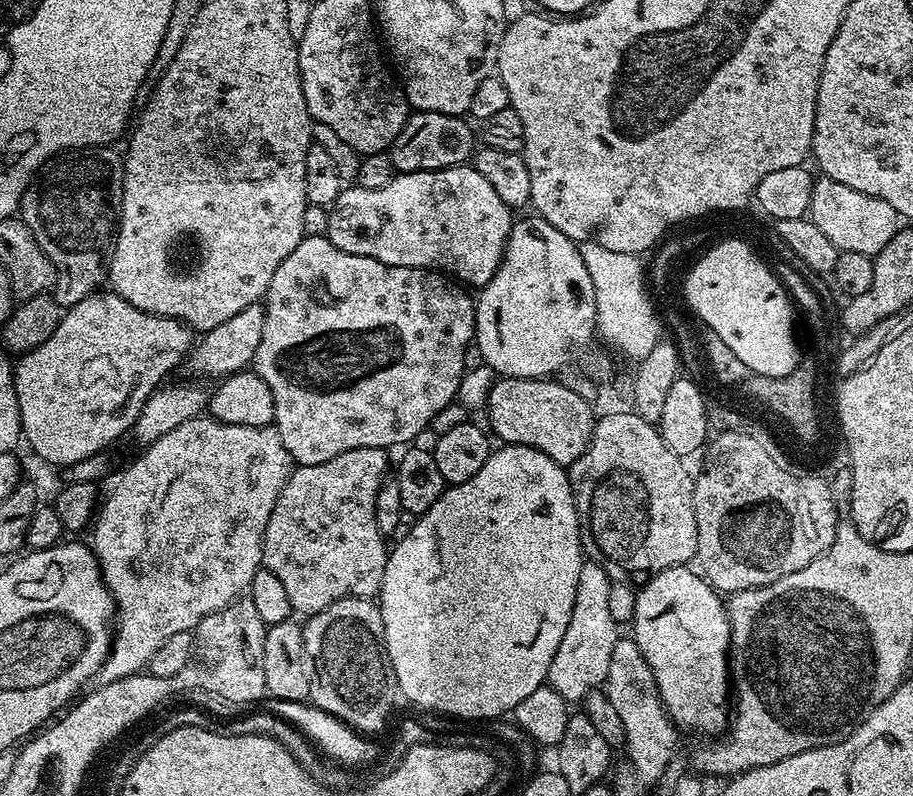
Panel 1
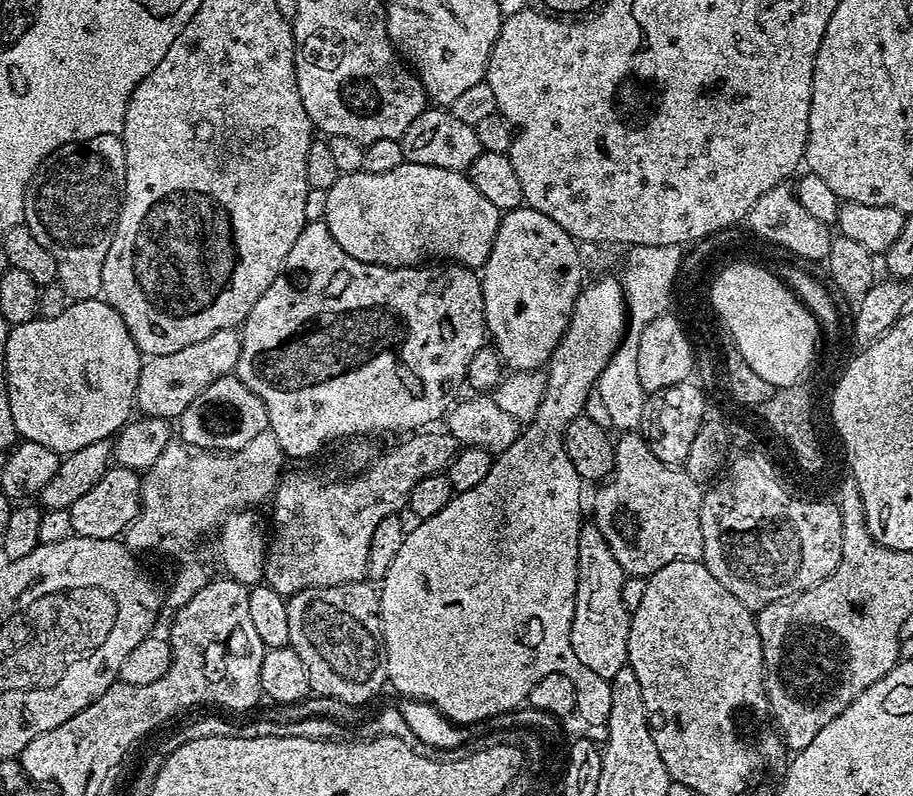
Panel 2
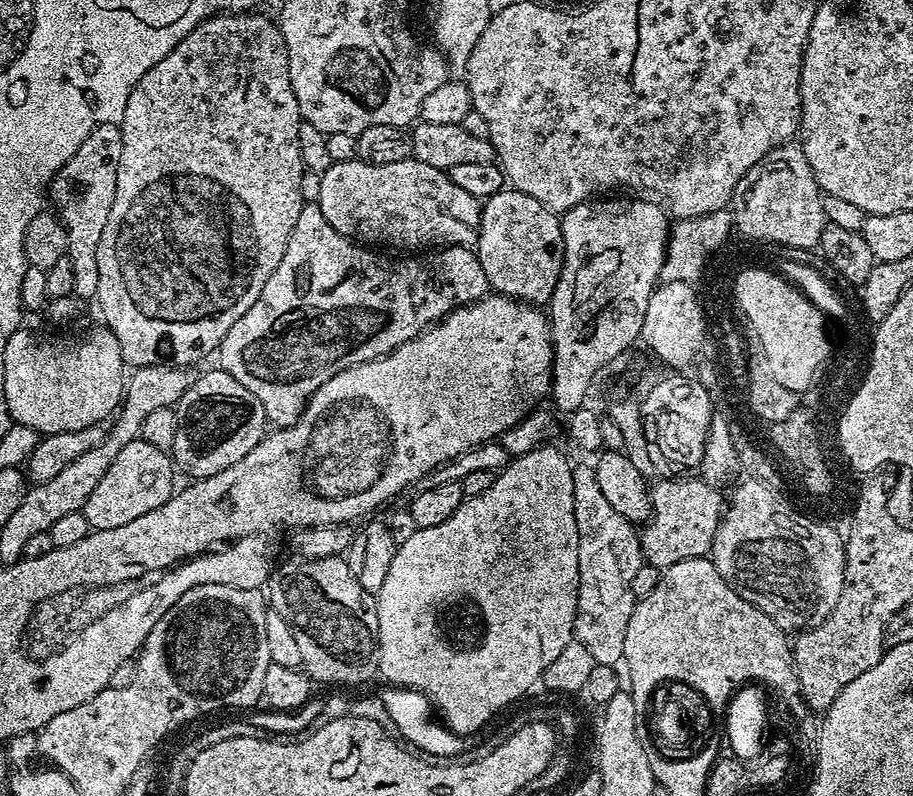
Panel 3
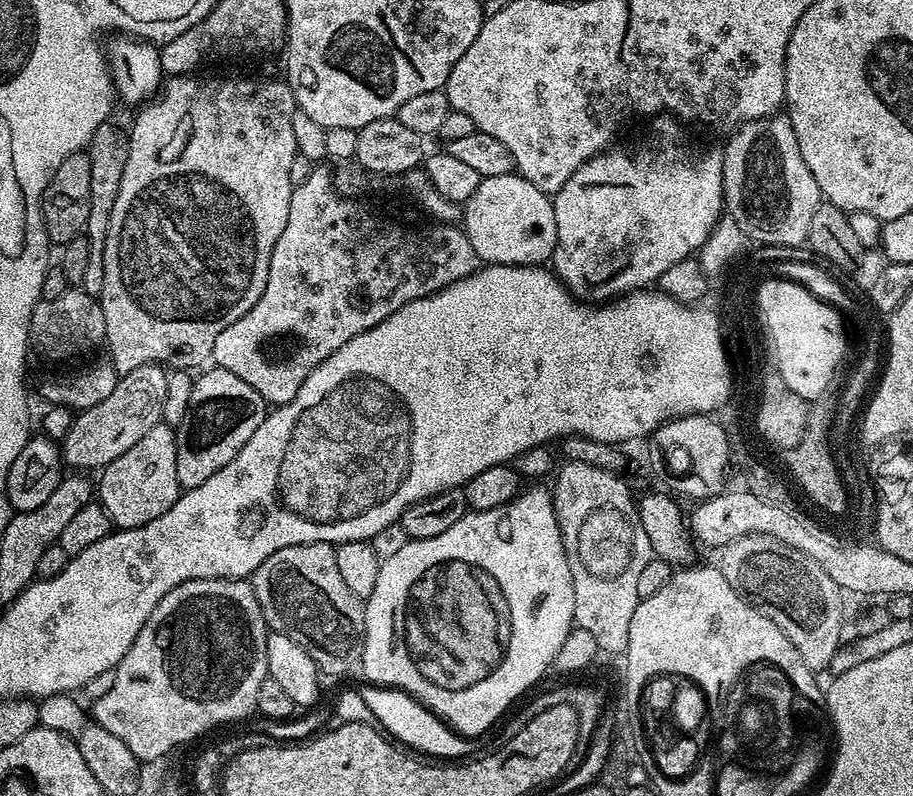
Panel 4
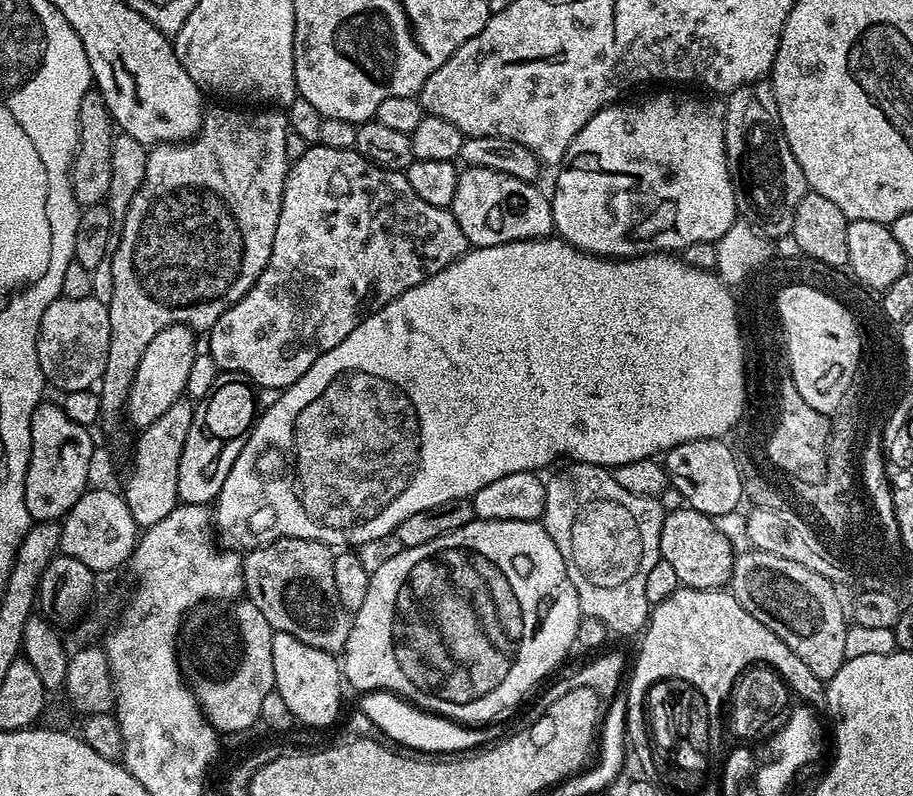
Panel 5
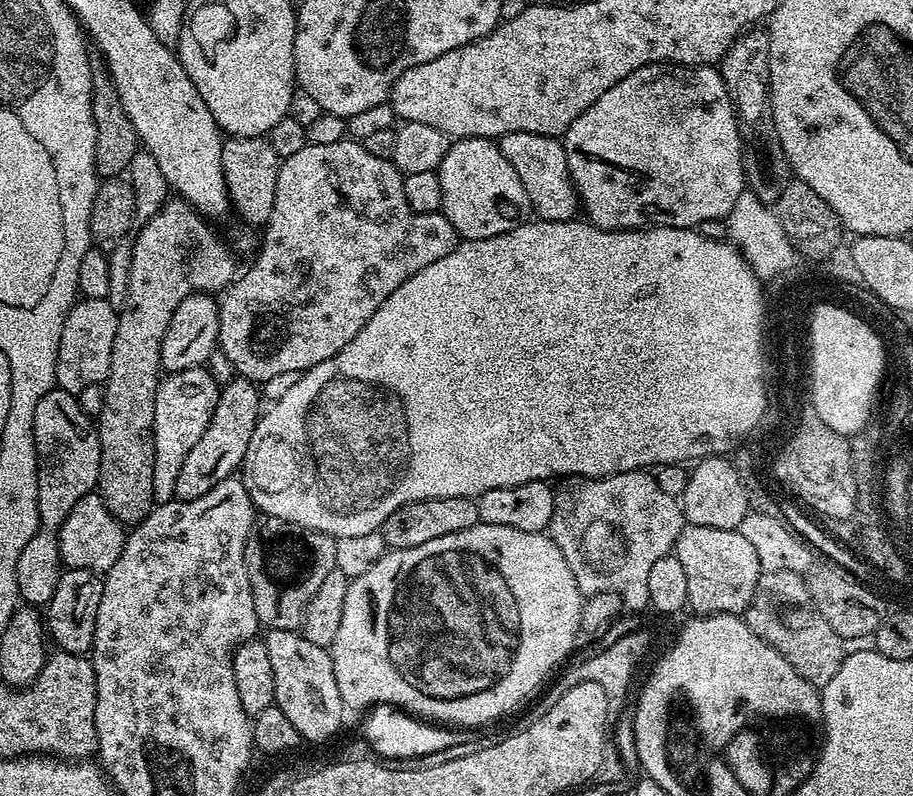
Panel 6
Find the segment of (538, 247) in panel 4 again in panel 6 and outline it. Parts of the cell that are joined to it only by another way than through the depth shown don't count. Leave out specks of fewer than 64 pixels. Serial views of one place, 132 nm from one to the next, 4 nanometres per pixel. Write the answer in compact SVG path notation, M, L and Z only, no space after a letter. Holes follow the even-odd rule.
M461 136L453 139L439 169L442 182L440 211L460 240L494 238L514 230L533 215L532 203L514 166L500 153L500 145L486 136Z

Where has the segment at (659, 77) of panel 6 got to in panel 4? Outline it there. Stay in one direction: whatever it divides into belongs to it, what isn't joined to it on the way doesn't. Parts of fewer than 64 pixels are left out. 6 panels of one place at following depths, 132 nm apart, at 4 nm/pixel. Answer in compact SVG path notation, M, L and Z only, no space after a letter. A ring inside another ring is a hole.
M672 118L660 119L655 121L656 132L664 140L658 141L656 148L640 148L637 152L623 152L616 147L605 150L574 170L566 178L566 186L554 194L558 234L550 268L581 302L611 302L617 296L655 285L674 263L699 253L725 211L723 151L671 144L668 140L679 138L681 125Z

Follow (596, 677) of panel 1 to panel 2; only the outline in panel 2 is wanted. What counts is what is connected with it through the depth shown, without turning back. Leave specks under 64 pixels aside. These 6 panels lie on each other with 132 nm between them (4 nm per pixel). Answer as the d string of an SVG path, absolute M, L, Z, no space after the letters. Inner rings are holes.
M588 522L581 527L578 554L576 613L568 630L570 651L578 654L578 662L582 662L582 666L612 680L614 674L618 674L618 670L625 668L628 662L628 635L632 621L622 602L626 573L618 566L614 554L610 554L608 543L595 523Z

